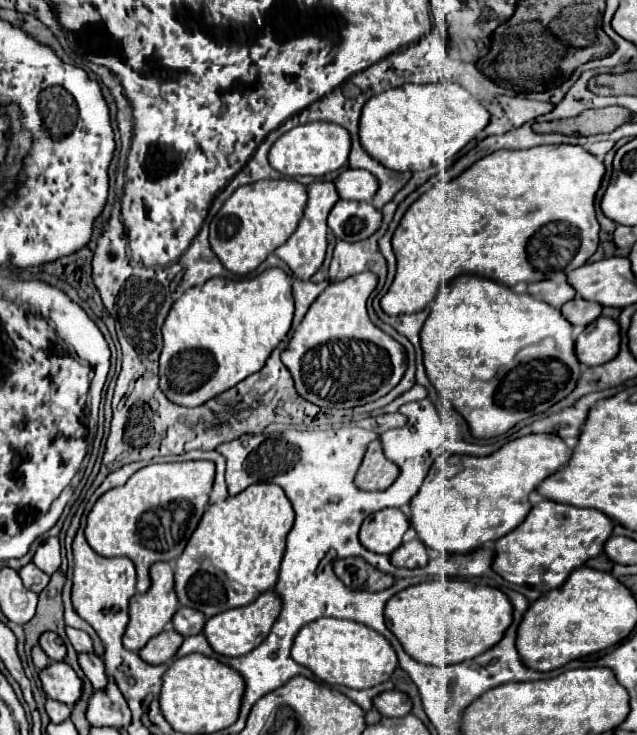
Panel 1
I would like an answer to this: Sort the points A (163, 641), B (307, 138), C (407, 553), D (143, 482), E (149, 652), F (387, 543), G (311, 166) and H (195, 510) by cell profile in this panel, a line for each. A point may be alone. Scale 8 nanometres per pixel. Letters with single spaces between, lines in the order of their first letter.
A E
B G
C
D H
F

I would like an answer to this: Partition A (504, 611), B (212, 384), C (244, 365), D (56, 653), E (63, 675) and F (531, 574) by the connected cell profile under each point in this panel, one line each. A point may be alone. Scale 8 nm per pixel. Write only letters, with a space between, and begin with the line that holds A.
A
B C
D
E
F

